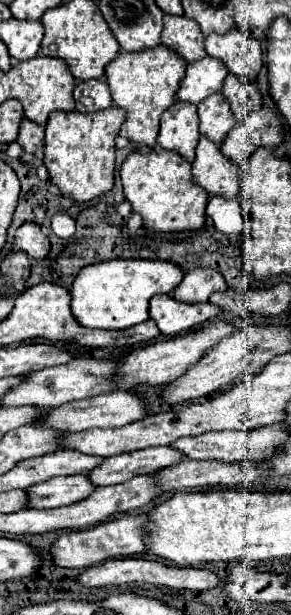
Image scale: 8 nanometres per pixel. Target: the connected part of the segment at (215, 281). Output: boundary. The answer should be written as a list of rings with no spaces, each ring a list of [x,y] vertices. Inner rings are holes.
[[[198,266],[184,276],[184,280],[172,290],[172,296],[182,302],[204,302],[212,292],[224,290],[224,276],[210,266]]]

